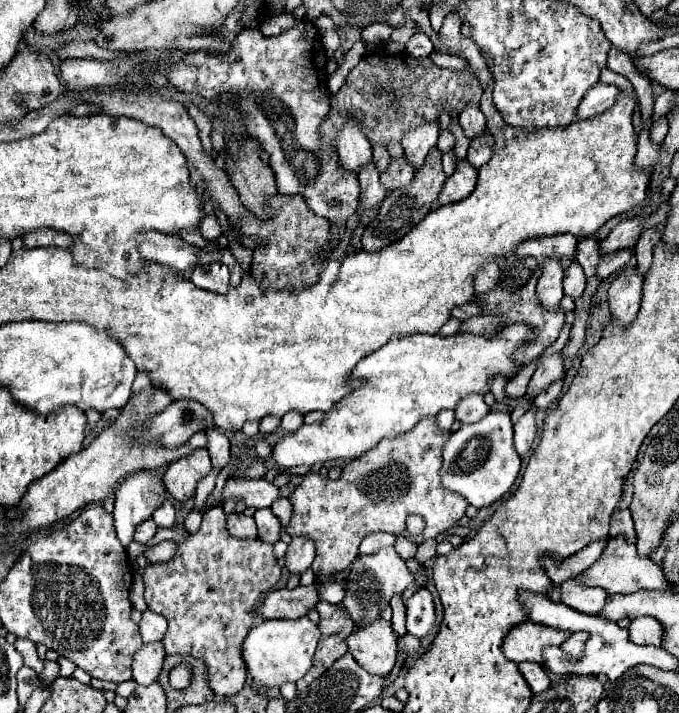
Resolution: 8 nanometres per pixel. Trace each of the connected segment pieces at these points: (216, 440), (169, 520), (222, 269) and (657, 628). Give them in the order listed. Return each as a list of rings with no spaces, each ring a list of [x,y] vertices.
[[[213,428],[213,430],[207,430],[207,438],[209,438],[207,450],[211,454],[213,466],[219,470],[225,468],[229,464],[229,440],[227,440],[227,436],[219,428]]]
[[[165,500],[153,514],[153,520],[161,528],[173,528],[175,526],[175,508],[169,500]]]
[[[221,262],[201,264],[193,270],[191,282],[203,290],[225,294],[229,290],[229,268]]]
[[[645,616],[645,618],[635,618],[631,620],[629,626],[629,638],[635,644],[649,644],[649,646],[661,646],[663,640],[663,626],[659,620]]]

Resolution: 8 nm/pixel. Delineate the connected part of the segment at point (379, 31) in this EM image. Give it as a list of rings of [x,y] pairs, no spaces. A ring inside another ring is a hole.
[[[373,22],[373,24],[369,24],[369,26],[363,28],[361,38],[367,44],[383,44],[383,42],[389,40],[389,36],[391,36],[393,30],[395,28],[391,24],[387,24],[387,22]]]

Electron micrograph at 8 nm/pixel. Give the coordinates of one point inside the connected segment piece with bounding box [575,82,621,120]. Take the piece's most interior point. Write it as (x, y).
(602, 96)

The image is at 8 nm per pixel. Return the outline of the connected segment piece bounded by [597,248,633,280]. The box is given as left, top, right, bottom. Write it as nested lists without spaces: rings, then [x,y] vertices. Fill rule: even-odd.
[[[633,248],[629,250],[619,250],[619,252],[611,252],[611,254],[605,254],[599,268],[597,268],[597,276],[601,280],[605,280],[607,276],[611,276],[617,268],[623,268],[633,256]]]

